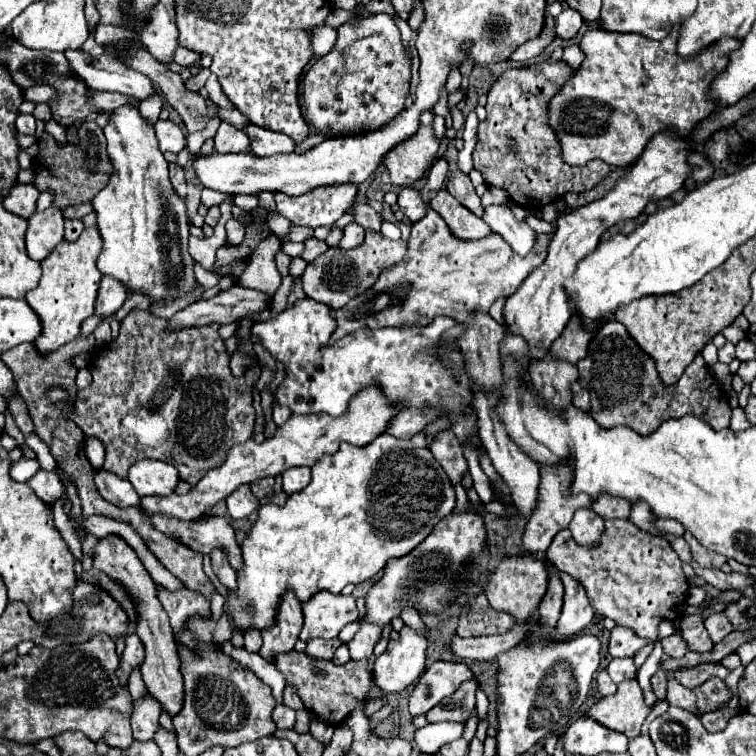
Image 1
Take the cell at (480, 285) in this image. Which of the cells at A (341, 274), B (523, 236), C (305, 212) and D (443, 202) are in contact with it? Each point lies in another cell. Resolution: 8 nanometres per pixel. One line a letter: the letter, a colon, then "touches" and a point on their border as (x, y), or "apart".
A: touches (375, 280)
B: touches (511, 246)
C: apart
D: touches (451, 231)

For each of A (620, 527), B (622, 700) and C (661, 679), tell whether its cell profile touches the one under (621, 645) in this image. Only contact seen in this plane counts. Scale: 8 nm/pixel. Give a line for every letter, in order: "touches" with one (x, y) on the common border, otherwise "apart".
A: touches (633, 631)
B: apart
C: apart

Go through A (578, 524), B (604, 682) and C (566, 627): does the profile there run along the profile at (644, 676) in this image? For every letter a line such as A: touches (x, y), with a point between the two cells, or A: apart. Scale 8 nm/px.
A: apart
B: apart
C: apart

